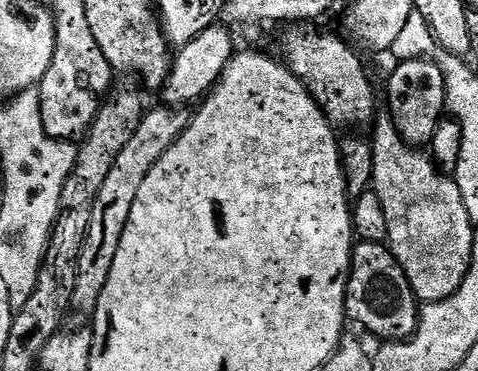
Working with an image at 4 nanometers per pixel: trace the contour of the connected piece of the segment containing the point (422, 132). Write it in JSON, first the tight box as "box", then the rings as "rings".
{"box":[386,59,447,147],"rings":[[[419,59],[416,61],[398,61],[395,64],[394,74],[386,85],[386,101],[390,104],[390,117],[398,128],[397,136],[415,147],[429,146],[433,135],[436,134],[437,125],[447,112],[446,107],[446,84],[444,75],[440,71],[437,60]]]}

